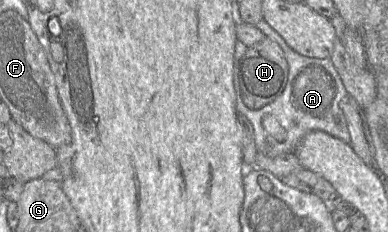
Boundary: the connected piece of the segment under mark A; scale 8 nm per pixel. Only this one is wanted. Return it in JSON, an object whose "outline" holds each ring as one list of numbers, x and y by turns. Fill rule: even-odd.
{"outline":[[263,19,257,23,257,28,267,37,279,44,288,63,288,78,281,95,261,109,252,110,243,103,239,86,239,62,247,50,242,42,237,40,234,52,233,86,236,95,236,110,245,116,253,126,255,146,258,153,275,157,283,153,294,153,301,139,310,131,323,131,350,144,350,133,347,127,340,102,349,96,343,82,330,58,318,59,303,56,291,49,282,37],[266,115,273,115,286,132,283,141,277,141,263,127,262,120]]}

